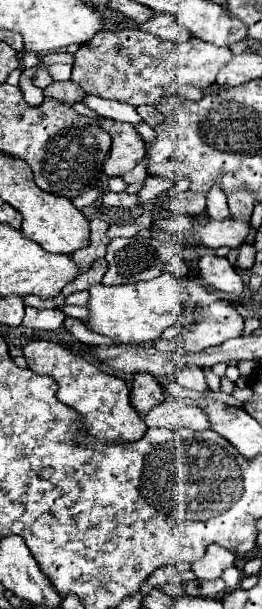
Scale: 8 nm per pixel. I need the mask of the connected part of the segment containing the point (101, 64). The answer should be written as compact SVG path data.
M101 31L75 53L71 81L87 95L115 99L127 105L155 105L165 95L175 95L181 85L209 87L217 71L231 61L229 47L217 47L191 37L187 43L171 43L143 31Z

